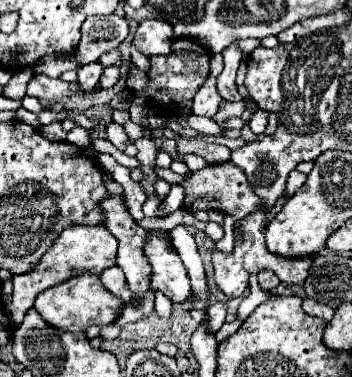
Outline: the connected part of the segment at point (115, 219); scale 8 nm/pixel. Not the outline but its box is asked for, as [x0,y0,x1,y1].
[101,194,149,306]

